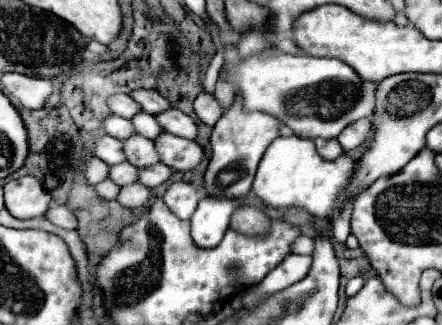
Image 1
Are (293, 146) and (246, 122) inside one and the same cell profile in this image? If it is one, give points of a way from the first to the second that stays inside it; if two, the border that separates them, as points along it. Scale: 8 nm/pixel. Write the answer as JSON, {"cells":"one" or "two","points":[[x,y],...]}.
{"cells":"two","points":[[251,193],[258,164],[261,162],[267,147],[280,136]]}

